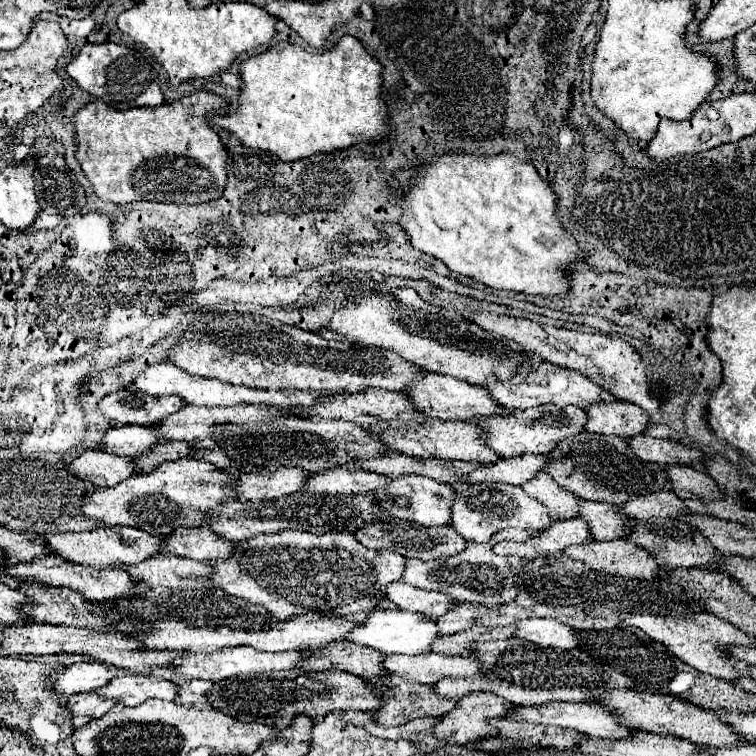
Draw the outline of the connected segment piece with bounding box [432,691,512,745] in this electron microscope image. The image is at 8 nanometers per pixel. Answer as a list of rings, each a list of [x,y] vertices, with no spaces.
[[[468,693],[458,699],[450,715],[434,719],[432,733],[436,739],[454,739],[458,745],[466,745],[468,741],[496,735],[496,729],[488,725],[486,719],[502,717],[510,707],[512,703],[494,693]]]

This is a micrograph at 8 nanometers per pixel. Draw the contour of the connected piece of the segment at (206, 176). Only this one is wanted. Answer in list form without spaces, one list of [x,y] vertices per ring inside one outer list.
[[[196,91],[172,103],[160,107],[132,107],[116,111],[104,105],[104,101],[92,101],[76,111],[76,157],[84,167],[86,179],[92,183],[94,193],[112,203],[134,201],[160,201],[160,203],[204,203],[222,195],[226,185],[226,149],[218,133],[208,125],[212,113],[224,107],[224,99],[210,91]]]

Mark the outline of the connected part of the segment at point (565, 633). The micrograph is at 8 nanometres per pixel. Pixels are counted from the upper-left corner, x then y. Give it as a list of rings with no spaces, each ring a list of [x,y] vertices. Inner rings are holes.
[[[522,619],[514,631],[514,637],[544,647],[574,649],[578,645],[572,627],[562,625],[554,619]]]

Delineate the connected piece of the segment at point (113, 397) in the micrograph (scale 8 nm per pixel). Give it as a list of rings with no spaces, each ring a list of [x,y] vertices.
[[[134,387],[108,393],[98,401],[98,411],[106,419],[118,425],[126,425],[126,423],[154,425],[162,417],[176,413],[180,407],[182,407],[182,399],[178,395],[154,397]]]

